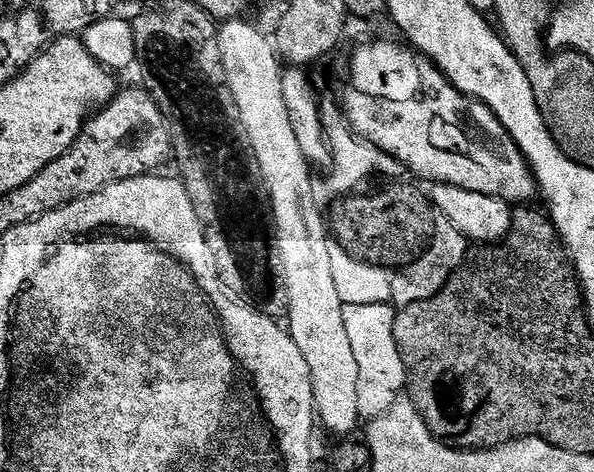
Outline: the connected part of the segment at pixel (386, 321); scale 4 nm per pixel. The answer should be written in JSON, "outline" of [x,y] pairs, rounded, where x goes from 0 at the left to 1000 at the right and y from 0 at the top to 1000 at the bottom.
{"outline":[[[593,644],[577,648],[579,695],[586,695],[586,722],[593,729],[593,754],[599,754],[599,780],[606,780],[603,807],[603,873],[611,888],[628,890],[650,877],[653,864],[678,833],[684,814],[684,782],[673,754],[673,737],[663,710],[665,650],[657,644]]]}

